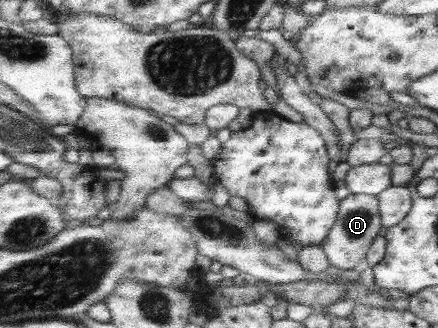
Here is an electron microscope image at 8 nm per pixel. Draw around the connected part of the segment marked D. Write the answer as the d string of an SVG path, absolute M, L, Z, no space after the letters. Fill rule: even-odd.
M350 194L340 201L339 214L334 226L320 246L334 270L356 270L364 266L365 256L370 245L382 230L377 196Z

